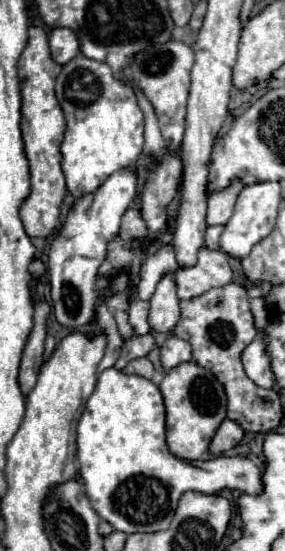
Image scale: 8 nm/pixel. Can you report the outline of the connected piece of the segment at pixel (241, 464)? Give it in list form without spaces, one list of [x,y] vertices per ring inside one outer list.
[[[114,367],[100,373],[96,389],[88,399],[84,413],[78,421],[78,463],[80,475],[84,481],[86,495],[90,499],[92,509],[108,521],[116,531],[122,533],[156,533],[170,527],[174,517],[178,499],[186,491],[200,491],[204,495],[218,495],[224,489],[242,491],[250,495],[258,495],[262,491],[262,477],[256,465],[246,455],[236,457],[216,457],[212,461],[204,461],[202,467],[198,463],[176,459],[166,445],[164,437],[164,401],[160,389],[140,375],[128,375]]]

